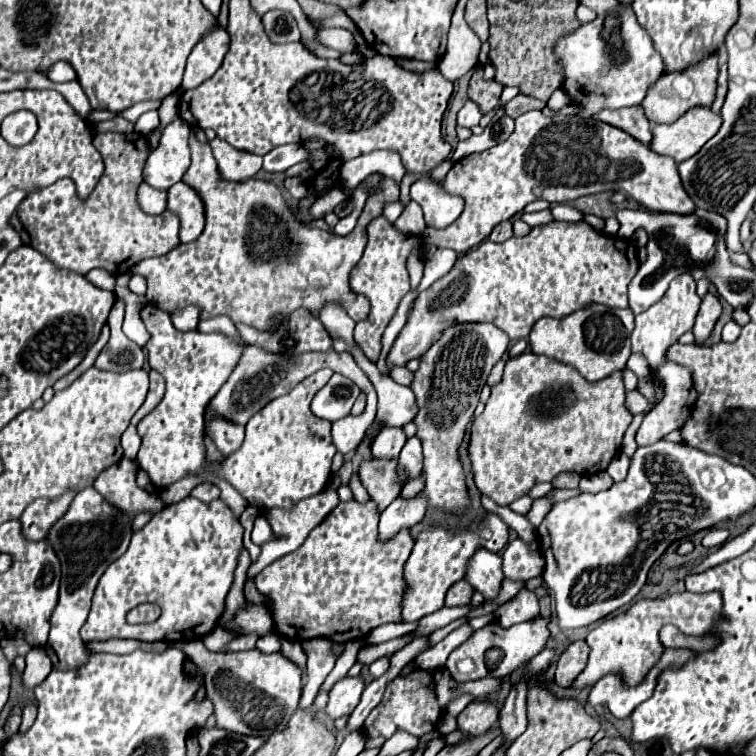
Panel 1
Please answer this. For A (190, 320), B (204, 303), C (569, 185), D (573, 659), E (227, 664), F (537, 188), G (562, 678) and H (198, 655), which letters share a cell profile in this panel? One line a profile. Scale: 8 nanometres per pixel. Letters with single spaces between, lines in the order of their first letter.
A
B
C F
D G
E H

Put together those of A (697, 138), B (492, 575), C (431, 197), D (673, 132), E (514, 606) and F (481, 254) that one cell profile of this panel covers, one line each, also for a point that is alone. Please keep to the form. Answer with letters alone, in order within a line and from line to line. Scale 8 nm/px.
A D
B
C
E
F

